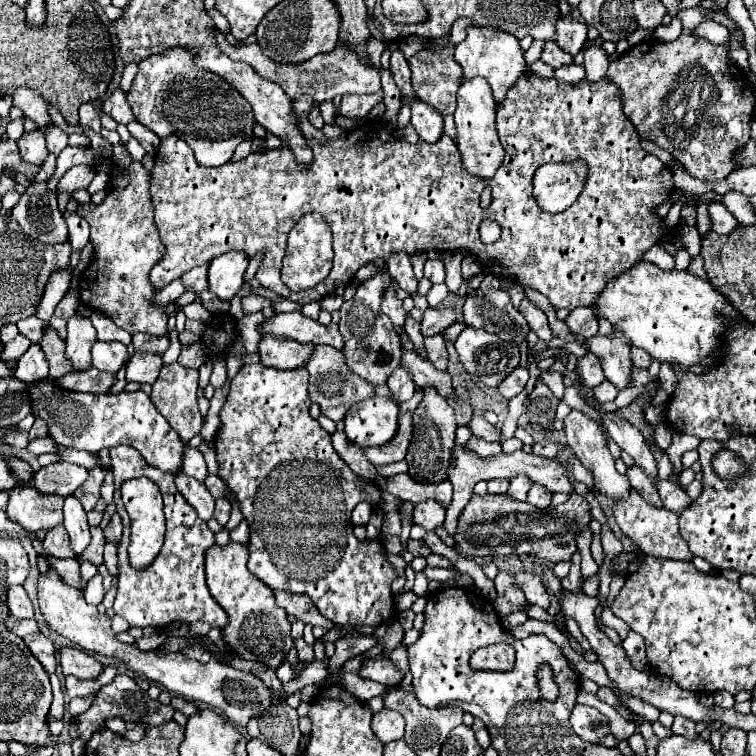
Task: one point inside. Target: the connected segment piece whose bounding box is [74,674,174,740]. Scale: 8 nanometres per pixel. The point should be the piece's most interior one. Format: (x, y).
(126, 700)

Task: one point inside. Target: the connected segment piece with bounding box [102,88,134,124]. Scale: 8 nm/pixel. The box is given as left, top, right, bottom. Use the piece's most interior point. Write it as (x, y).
(116, 106)

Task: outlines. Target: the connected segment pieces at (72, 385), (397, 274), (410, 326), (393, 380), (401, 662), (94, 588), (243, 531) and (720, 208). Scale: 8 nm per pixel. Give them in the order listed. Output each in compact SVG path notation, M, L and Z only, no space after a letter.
M88 368L84 372L70 372L58 380L52 380L52 382L58 384L58 388L100 394L100 392L108 392L110 386L114 384L114 380L116 380L116 374L100 372L98 368Z
M396 252L394 256L390 256L390 260L386 260L386 270L400 284L402 290L408 290L410 294L416 294L418 280L414 278L412 262L408 262L406 252Z
M406 316L406 324L404 324L404 328L406 328L406 332L408 332L410 340L412 340L412 342L416 344L416 348L420 350L422 358L426 358L426 350L424 350L424 336L420 334L420 324L418 324L414 318Z
M398 366L398 370L388 378L388 386L390 386L394 398L396 398L400 404L406 402L408 398L412 398L414 388L416 388L416 384L414 384L410 372L406 372L406 368L402 368L402 366Z
M398 646L392 650L390 658L394 660L394 664L398 664L398 668L402 668L402 674L408 672L408 650L406 646Z
M96 574L96 576L88 582L88 586L86 586L86 590L84 590L84 598L86 598L90 604L98 606L98 604L102 602L104 594L106 594L106 590L104 590L104 586L102 586L102 574Z
M242 520L240 526L230 532L230 538L232 538L232 542L236 542L236 544L248 544L248 536L250 536L250 530L248 530L246 520Z
M712 202L710 204L710 218L712 218L712 230L718 234L730 234L734 230L738 230L740 222L726 210L724 204L720 202Z

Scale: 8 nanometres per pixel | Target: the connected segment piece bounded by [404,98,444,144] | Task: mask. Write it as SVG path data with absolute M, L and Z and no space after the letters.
M418 98L406 100L404 104L408 104L412 108L412 126L416 128L420 138L430 144L438 142L444 134L442 114L438 114L434 108L430 108L426 102L422 102Z

